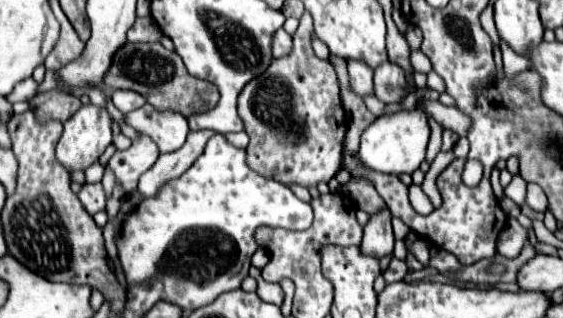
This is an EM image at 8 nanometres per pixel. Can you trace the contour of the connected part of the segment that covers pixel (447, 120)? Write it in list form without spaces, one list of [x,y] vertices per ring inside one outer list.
[[[424,101],[424,111],[430,113],[444,129],[452,129],[460,137],[466,135],[466,129],[470,125],[470,119],[462,111],[458,111],[454,107],[446,107],[440,101]]]

